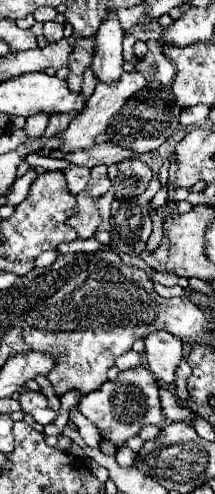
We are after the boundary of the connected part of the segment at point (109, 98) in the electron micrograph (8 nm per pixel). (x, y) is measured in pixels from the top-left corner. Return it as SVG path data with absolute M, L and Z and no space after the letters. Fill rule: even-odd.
M136 69L130 71L130 73L122 73L118 85L102 85L102 83L98 83L96 89L94 89L94 93L92 93L92 97L88 99L86 109L84 109L80 115L76 115L76 117L70 121L70 125L68 125L62 133L56 135L56 137L62 141L58 149L60 149L62 153L74 153L76 149L90 149L90 147L94 147L94 145L96 145L94 139L96 139L100 133L104 133L104 131L108 129L110 119L116 117L118 109L122 109L122 105L124 105L130 97L134 97L134 93L140 93L140 91L146 89L146 87L148 87L148 81L146 81L146 79L142 77L142 73L138 73Z

